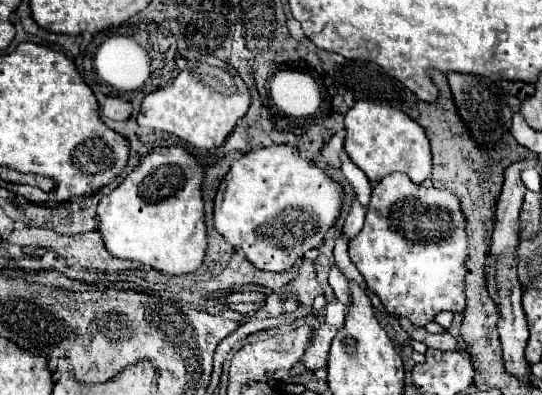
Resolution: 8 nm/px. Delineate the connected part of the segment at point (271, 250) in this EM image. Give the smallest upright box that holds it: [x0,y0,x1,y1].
[214,145,344,273]

